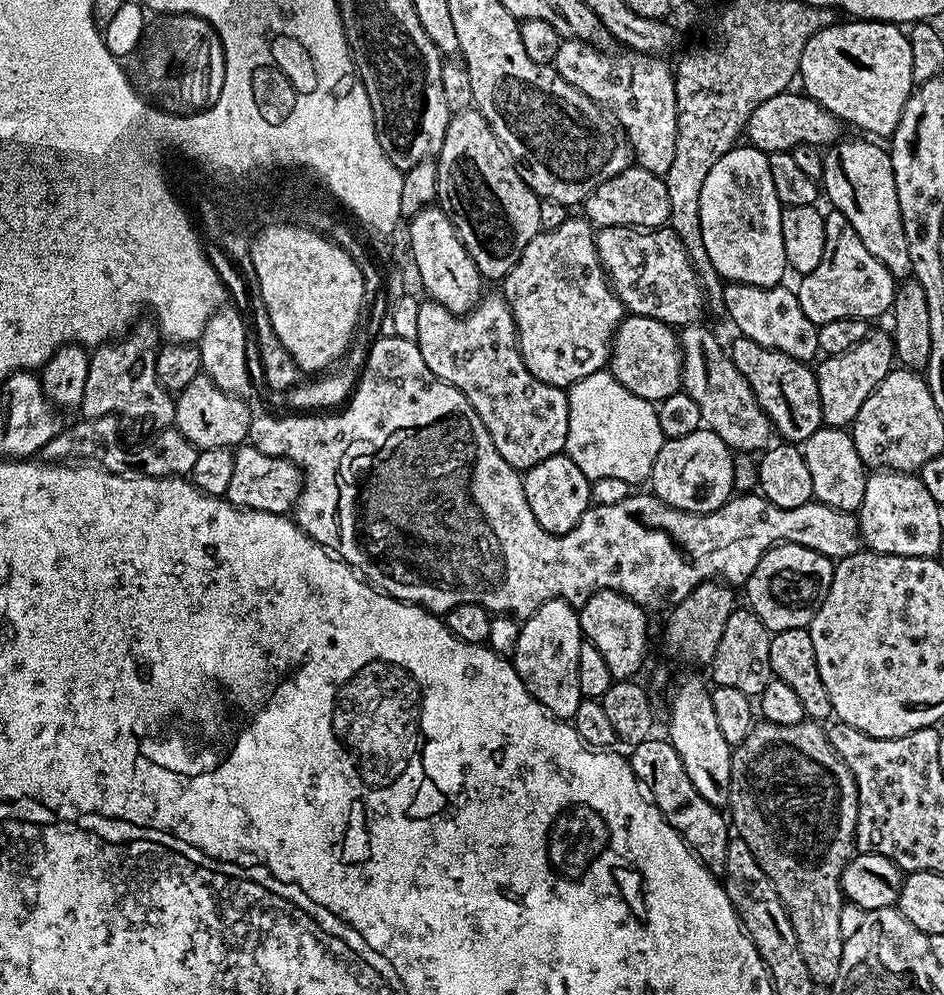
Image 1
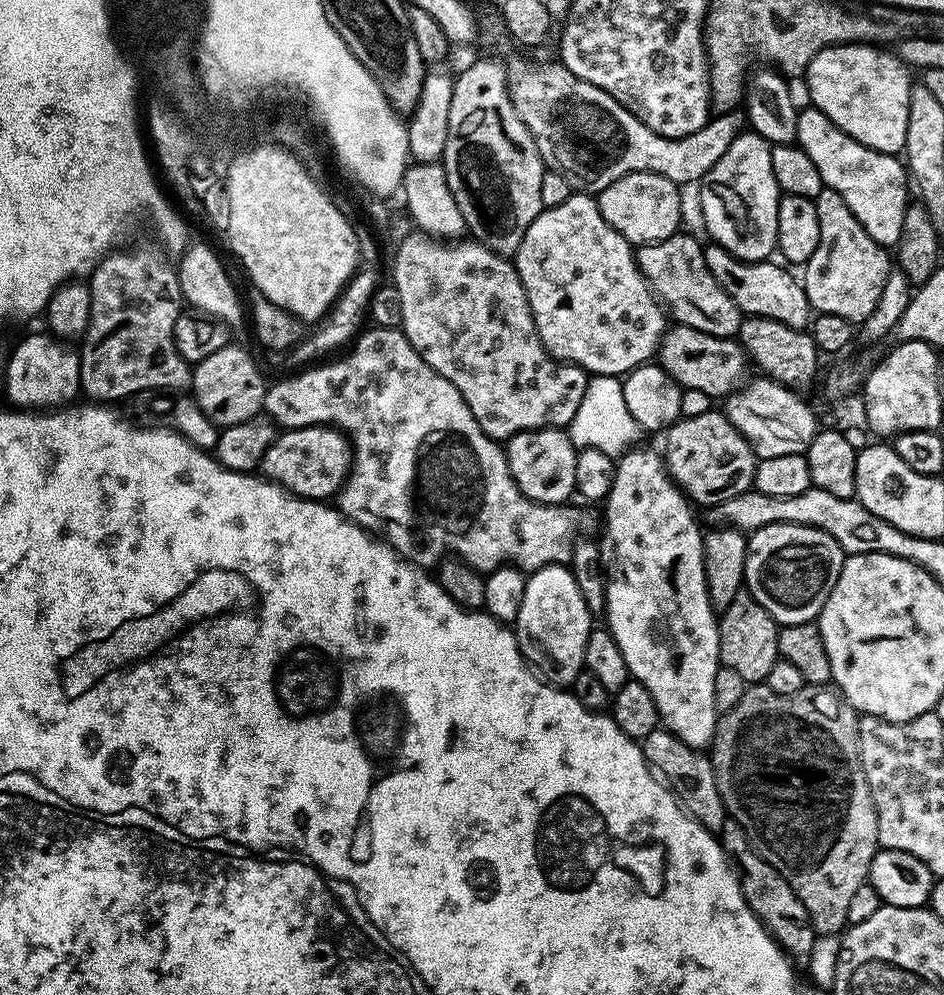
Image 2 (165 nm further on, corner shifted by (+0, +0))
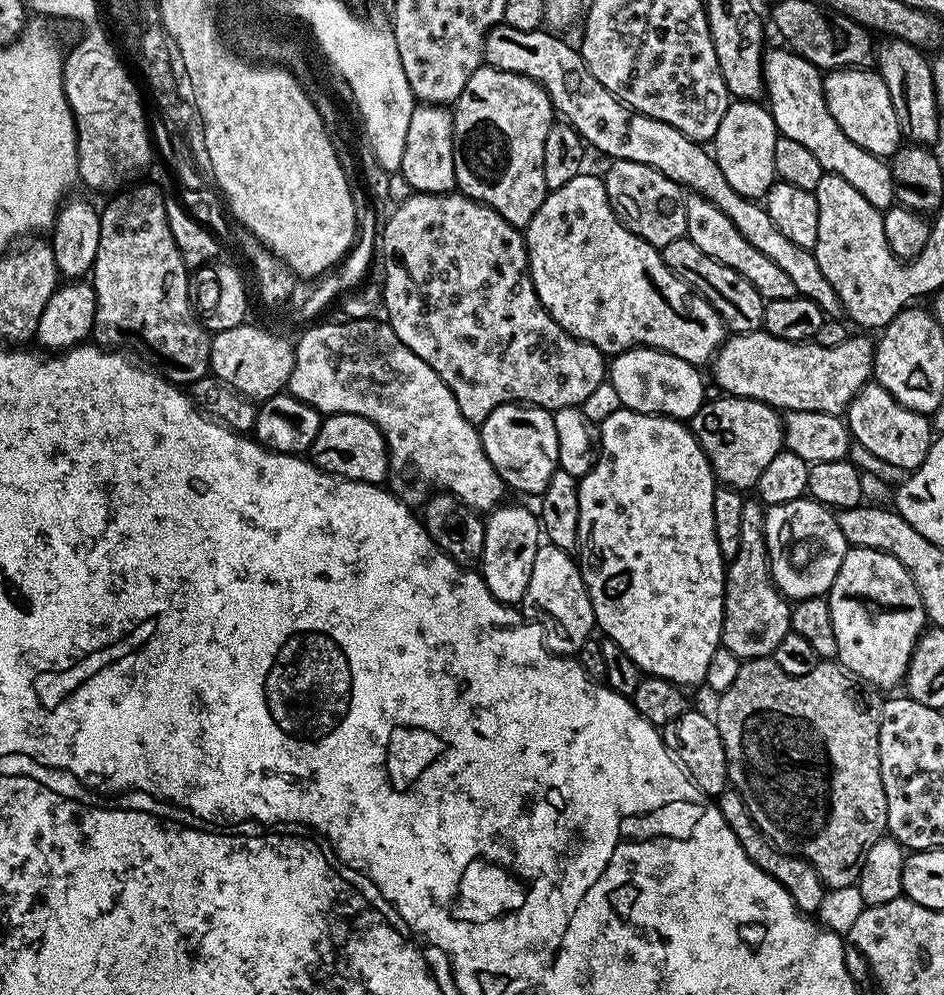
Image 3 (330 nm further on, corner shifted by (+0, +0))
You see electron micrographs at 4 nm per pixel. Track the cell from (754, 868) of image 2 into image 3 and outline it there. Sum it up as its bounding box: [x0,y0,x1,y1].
[718,790,825,914]

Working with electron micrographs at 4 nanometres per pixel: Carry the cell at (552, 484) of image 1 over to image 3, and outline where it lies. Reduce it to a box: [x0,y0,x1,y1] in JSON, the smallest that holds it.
[479,404,559,497]

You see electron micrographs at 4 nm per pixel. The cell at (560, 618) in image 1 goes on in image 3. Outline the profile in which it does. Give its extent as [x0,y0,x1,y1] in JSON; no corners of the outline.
[518,542,596,657]

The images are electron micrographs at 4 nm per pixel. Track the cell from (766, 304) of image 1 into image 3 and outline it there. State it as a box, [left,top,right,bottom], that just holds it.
[684,194,797,301]

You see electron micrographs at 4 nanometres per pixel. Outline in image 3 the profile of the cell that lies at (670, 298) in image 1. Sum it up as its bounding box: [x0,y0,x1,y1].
[662,238,764,333]

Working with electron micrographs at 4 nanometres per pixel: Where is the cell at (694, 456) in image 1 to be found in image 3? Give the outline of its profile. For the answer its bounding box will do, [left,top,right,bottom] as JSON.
[690,395,784,490]

